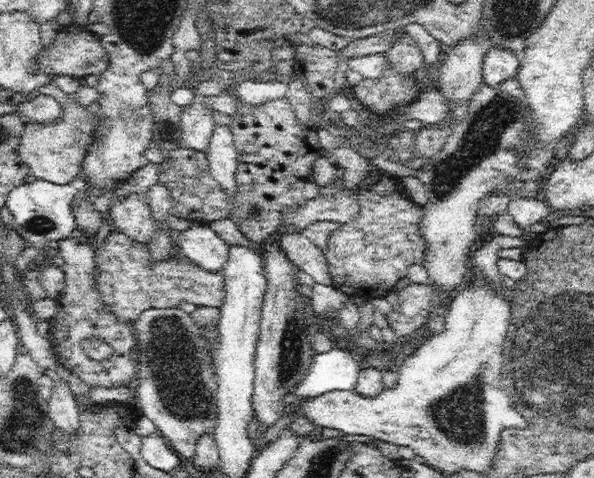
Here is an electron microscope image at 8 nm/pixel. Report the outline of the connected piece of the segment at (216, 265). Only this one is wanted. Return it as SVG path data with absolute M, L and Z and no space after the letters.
M193 223L177 236L177 249L208 272L222 271L228 246L207 223Z

